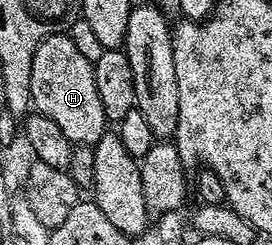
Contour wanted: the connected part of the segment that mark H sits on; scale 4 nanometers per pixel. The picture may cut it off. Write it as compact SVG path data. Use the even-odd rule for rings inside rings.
M67 34L50 35L37 45L37 53L33 53L29 89L32 108L38 114L49 117L49 121L65 133L72 145L93 145L108 130L105 105L101 105L101 96L97 94L95 64L74 47Z

